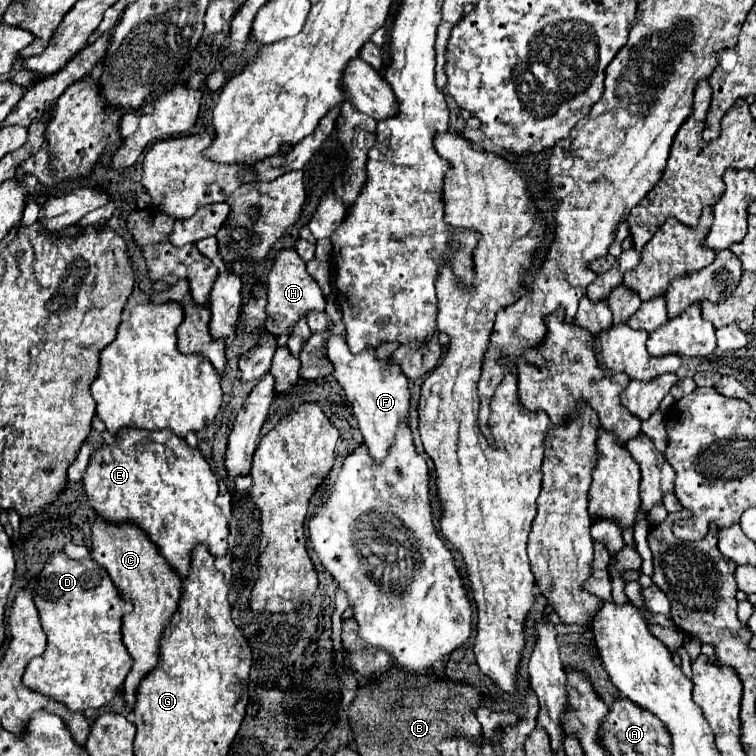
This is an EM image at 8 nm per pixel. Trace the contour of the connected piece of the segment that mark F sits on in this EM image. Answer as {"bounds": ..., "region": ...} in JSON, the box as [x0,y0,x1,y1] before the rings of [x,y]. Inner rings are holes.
{"bounds":[326,336,410,464],"region":[[[330,336],[326,342],[326,356],[334,364],[334,378],[344,388],[352,410],[358,418],[360,432],[364,436],[364,444],[370,452],[370,456],[380,464],[390,448],[394,446],[396,430],[400,428],[400,422],[410,424],[410,390],[408,390],[408,378],[400,372],[400,368],[388,366],[386,362],[378,360],[374,356],[374,350],[352,354],[348,350],[348,344],[340,336]]]}

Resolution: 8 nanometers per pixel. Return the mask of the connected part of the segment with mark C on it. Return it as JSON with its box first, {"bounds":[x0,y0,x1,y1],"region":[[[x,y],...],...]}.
{"bounds":[92,520,182,710],"region":[[[96,520],[92,526],[92,558],[108,570],[120,596],[130,600],[134,606],[134,610],[126,614],[122,622],[122,640],[134,660],[134,666],[124,680],[122,696],[132,710],[136,704],[138,684],[160,662],[160,640],[180,604],[182,580],[178,580],[178,576],[166,568],[166,562],[162,556],[158,556],[158,548],[154,548],[154,544],[150,544],[146,536],[138,532],[138,528],[110,528],[110,524]]]}

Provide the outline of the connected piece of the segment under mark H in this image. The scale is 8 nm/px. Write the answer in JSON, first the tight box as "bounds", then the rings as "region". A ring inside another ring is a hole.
{"bounds":[266,248,324,336],"region":[[[286,248],[282,250],[276,260],[274,266],[268,274],[268,306],[266,306],[266,330],[272,336],[280,336],[280,334],[290,334],[294,324],[306,316],[308,312],[324,312],[324,296],[320,286],[316,284],[316,280],[312,276],[308,276],[306,272],[306,264],[302,262],[302,258],[294,252],[294,248]]]}

